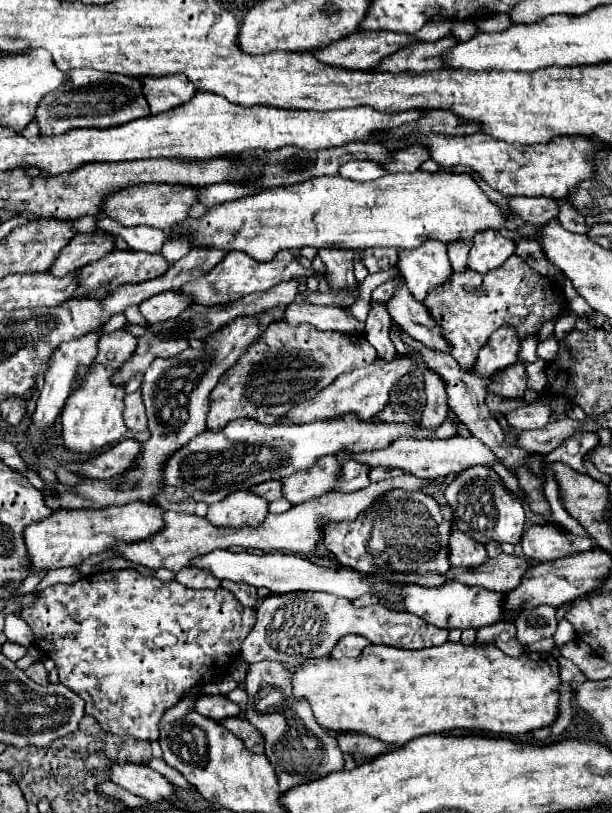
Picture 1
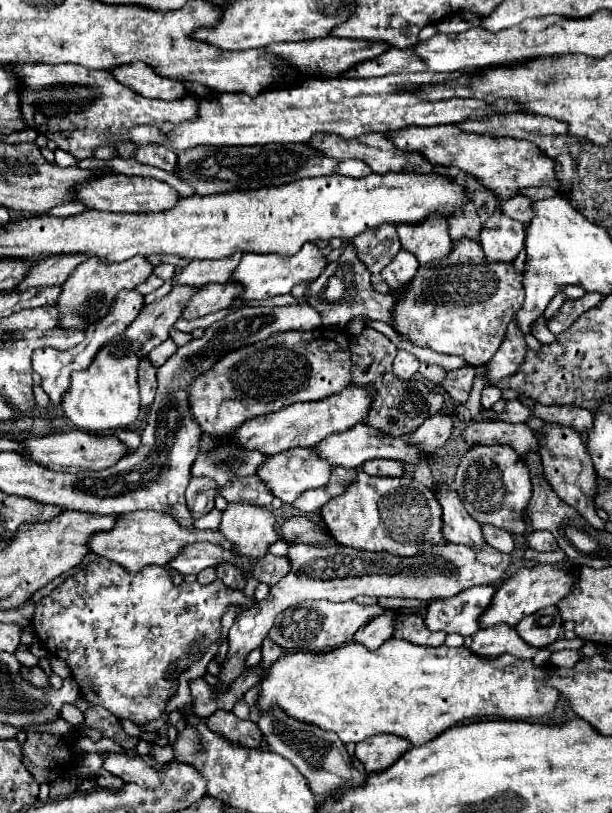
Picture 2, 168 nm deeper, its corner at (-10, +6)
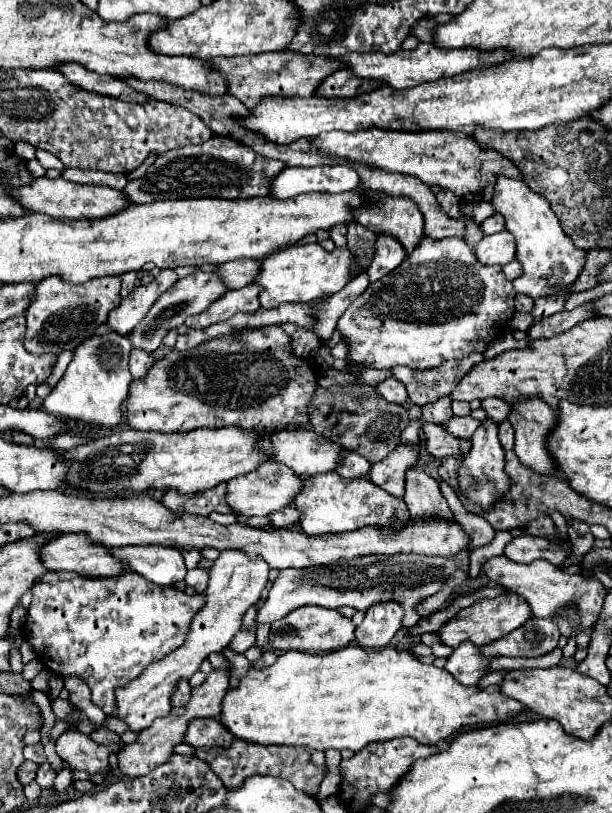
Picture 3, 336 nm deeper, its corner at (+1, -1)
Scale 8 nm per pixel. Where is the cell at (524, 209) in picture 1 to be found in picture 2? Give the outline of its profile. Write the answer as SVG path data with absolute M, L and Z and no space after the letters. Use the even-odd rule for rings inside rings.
M514 196L514 198L506 200L506 202L500 202L498 208L500 208L502 214L506 214L508 218L518 220L522 224L528 224L532 220L532 216L534 216L532 200L526 198L526 196Z

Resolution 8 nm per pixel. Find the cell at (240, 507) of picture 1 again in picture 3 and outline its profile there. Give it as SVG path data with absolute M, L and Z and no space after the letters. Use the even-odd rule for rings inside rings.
M223 549L223 553L209 569L209 587L205 591L207 601L195 613L183 647L171 651L161 661L151 663L141 673L141 677L131 681L129 685L119 687L115 691L117 709L113 715L127 721L131 731L147 729L157 717L165 717L171 711L171 695L175 693L177 683L181 679L189 679L207 659L209 653L223 651L229 645L229 641L235 637L235 633L241 629L241 619L245 611L257 603L261 591L265 589L267 571L269 565L261 557L251 557L241 549Z

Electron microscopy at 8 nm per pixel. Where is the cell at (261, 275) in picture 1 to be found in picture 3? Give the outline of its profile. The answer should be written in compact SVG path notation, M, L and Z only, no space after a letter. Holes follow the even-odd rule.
M307 243L307 245L291 245L287 249L281 249L279 253L273 253L261 261L259 273L255 277L255 283L263 287L259 293L259 301L263 309L275 309L285 301L311 301L323 293L335 293L345 287L345 283L355 275L351 271L353 255L347 247L325 251L319 243Z

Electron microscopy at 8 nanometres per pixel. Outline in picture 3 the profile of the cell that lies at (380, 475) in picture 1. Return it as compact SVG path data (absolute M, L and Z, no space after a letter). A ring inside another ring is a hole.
M351 451L351 457L345 459L345 463L339 467L337 473L347 479L357 479L357 477L367 477L369 469L371 469L371 463L365 457Z

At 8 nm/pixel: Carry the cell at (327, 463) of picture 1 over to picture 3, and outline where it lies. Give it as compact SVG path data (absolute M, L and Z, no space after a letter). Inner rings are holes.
M267 461L259 465L255 471L239 475L227 483L227 503L235 513L253 517L253 515L271 515L291 505L293 499L301 493L303 479L295 475L287 465L277 461Z

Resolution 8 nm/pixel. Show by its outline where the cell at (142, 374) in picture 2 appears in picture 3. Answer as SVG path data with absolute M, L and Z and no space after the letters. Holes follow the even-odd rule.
M133 349L131 359L129 359L129 371L131 371L133 379L145 379L145 375L153 367L153 363L155 363L155 359L151 353L145 353L141 349Z

